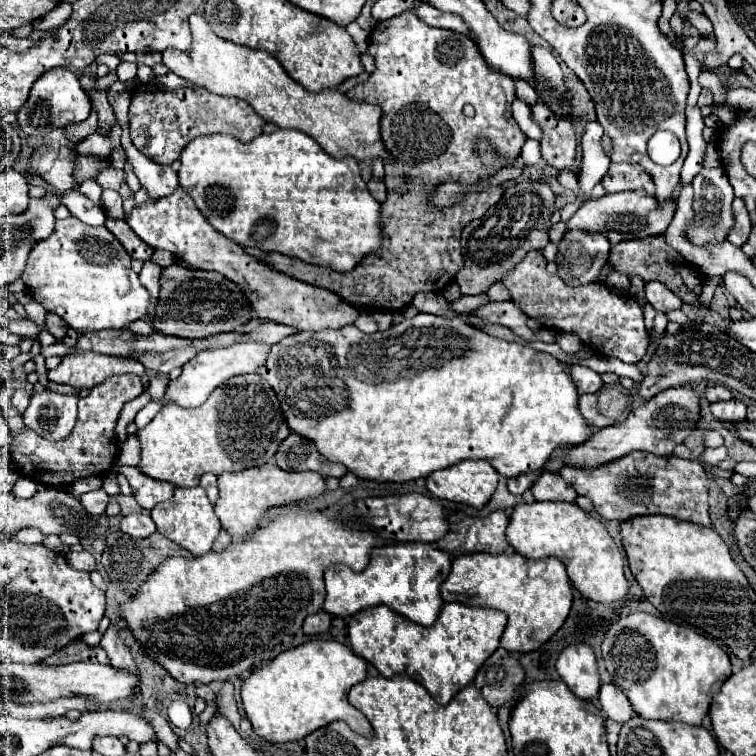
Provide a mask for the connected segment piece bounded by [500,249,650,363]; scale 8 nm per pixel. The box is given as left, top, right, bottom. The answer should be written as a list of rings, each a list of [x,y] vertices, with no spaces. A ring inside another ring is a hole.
[[[528,251],[526,257],[500,279],[500,283],[506,285],[512,303],[520,307],[524,315],[550,331],[578,335],[582,343],[598,355],[616,357],[624,363],[638,363],[644,357],[650,341],[642,307],[634,301],[634,297],[614,293],[602,283],[570,287],[558,275],[550,275],[546,271],[546,263],[548,261],[542,251]]]

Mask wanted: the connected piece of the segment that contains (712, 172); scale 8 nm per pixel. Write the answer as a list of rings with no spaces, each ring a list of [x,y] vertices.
[[[722,167],[702,169],[694,177],[692,187],[694,187],[694,213],[696,213],[696,221],[688,229],[690,241],[694,245],[706,245],[706,243],[712,243],[712,241],[724,241],[728,231],[734,225],[734,217],[732,217],[734,191],[730,187],[730,181],[726,179],[726,171],[722,171]]]

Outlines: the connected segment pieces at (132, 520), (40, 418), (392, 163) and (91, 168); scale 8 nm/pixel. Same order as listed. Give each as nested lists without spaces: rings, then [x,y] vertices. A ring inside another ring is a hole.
[[[128,515],[120,521],[120,529],[130,537],[148,537],[156,531],[156,525],[150,515]]]
[[[44,389],[42,393],[32,395],[30,405],[24,411],[24,423],[26,423],[26,427],[30,427],[32,431],[36,431],[38,435],[42,435],[46,439],[52,439],[52,441],[64,439],[76,423],[76,403],[78,403],[78,393],[60,395],[60,393]]]
[[[404,11],[398,17],[376,23],[370,35],[368,53],[376,61],[374,73],[370,75],[368,81],[356,85],[346,95],[354,101],[374,103],[382,109],[380,135],[388,151],[388,157],[384,161],[384,169],[386,169],[384,183],[388,189],[388,197],[382,205],[384,247],[380,253],[370,255],[368,259],[362,259],[350,273],[336,273],[326,267],[304,263],[300,259],[292,259],[282,253],[270,253],[268,259],[264,261],[294,279],[300,279],[304,283],[314,283],[318,287],[330,289],[332,293],[338,293],[346,303],[354,307],[400,311],[410,305],[410,299],[418,291],[442,291],[440,287],[444,287],[444,283],[448,281],[438,281],[440,277],[454,279],[454,275],[464,267],[464,259],[460,251],[462,227],[472,219],[482,217],[504,195],[504,187],[492,185],[492,183],[488,183],[480,191],[474,191],[476,185],[490,181],[504,167],[500,163],[494,163],[492,169],[488,169],[482,163],[480,155],[476,153],[478,139],[486,139],[492,145],[492,149],[500,155],[500,159],[506,159],[506,163],[514,163],[520,155],[526,135],[522,133],[522,129],[518,127],[510,111],[512,101],[516,99],[514,79],[502,73],[490,71],[476,43],[468,35],[430,27],[424,21],[420,21],[412,11]],[[448,181],[462,185],[464,197],[450,207],[438,209],[432,203],[432,197],[436,193],[436,187]]]
[[[82,157],[78,159],[78,175],[74,175],[78,179],[78,185],[86,179],[94,179],[98,175],[98,171],[102,171],[98,165],[96,165],[96,159],[98,157]]]

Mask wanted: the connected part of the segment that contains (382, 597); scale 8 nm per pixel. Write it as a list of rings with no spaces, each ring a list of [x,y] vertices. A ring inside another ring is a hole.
[[[428,543],[382,545],[372,551],[370,565],[360,573],[344,565],[334,565],[326,569],[324,573],[324,581],[326,581],[324,611],[338,615],[338,617],[346,617],[366,607],[386,605],[392,611],[408,617],[410,621],[418,625],[432,625],[444,607],[440,585],[448,577],[450,565],[452,565],[450,555]]]

